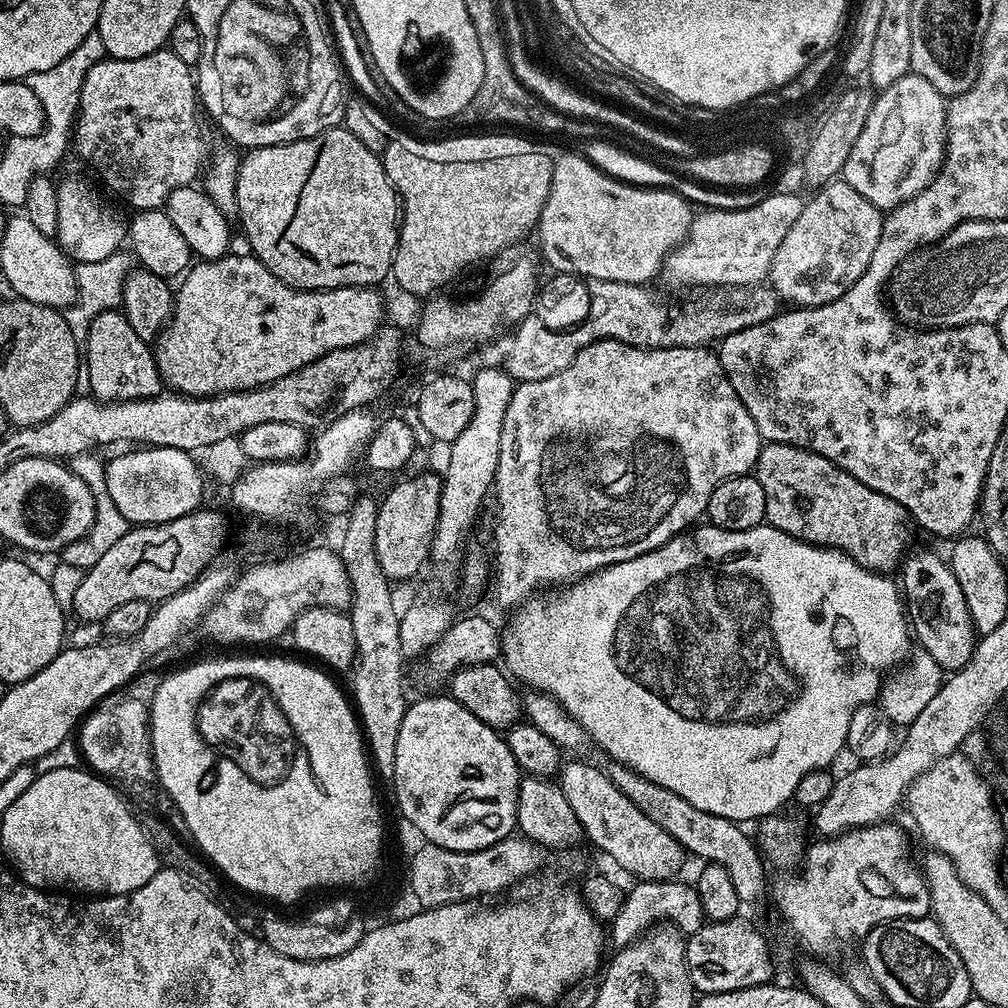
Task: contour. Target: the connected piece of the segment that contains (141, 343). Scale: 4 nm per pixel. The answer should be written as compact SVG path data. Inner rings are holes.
M123 311L100 313L89 326L88 340L82 349L90 372L90 390L95 399L105 402L113 400L144 400L148 396L159 396L162 392L160 371L149 341L138 338L130 322L126 322Z

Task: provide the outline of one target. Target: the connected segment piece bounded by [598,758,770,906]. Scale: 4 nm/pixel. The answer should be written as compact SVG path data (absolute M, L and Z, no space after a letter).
M607 758L599 761L598 767L609 776L614 784L647 818L661 827L666 834L672 835L684 849L685 853L701 856L701 861L726 866L730 874L730 882L734 882L734 890L738 894L741 905L760 904L770 892L770 876L764 873L766 861L753 837L743 832L741 825L735 820L718 818L718 814L706 814L706 810L698 810L686 802L686 798L678 798L674 790L666 790L666 786L658 786L645 776L630 770L625 764Z

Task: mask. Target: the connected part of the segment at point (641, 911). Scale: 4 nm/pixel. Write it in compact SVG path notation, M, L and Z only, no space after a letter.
M680 878L669 880L643 880L636 882L632 889L627 889L624 904L618 910L618 914L610 922L610 940L616 943L617 949L622 949L627 944L632 944L635 940L640 939L645 932L649 931L653 926L659 925L661 922L667 922L669 925L675 926L684 933L685 937L690 937L706 922L704 911L702 910L702 902L698 898L695 887L691 883L683 884Z

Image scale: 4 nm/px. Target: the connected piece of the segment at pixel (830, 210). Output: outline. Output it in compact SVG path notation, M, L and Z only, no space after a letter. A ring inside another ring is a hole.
M842 178L828 181L819 189L813 200L804 205L802 214L798 214L798 222L790 226L786 238L782 238L782 246L778 246L778 254L768 271L770 287L780 296L781 301L802 308L817 308L819 304L829 304L850 290L858 278L870 266L870 258L874 254L874 246L878 246L878 238L882 234L884 216L881 209L875 208L854 186L850 186Z

